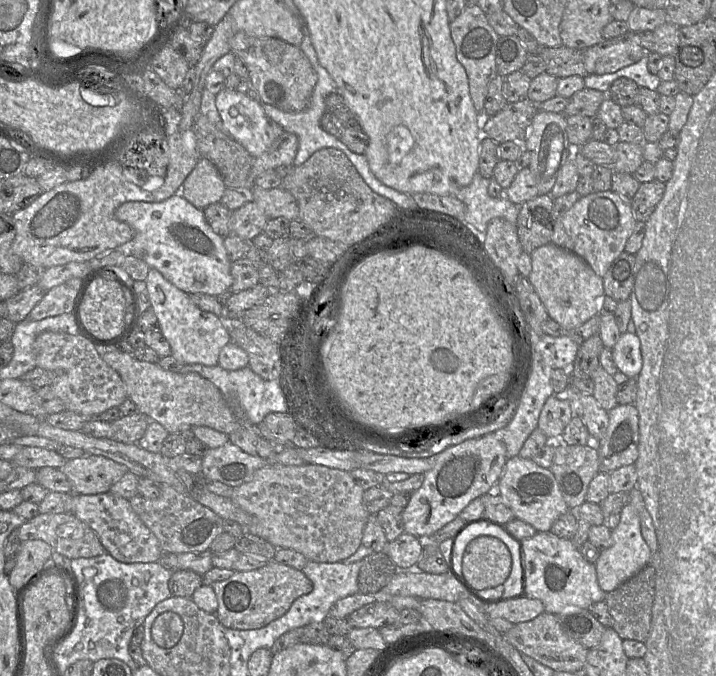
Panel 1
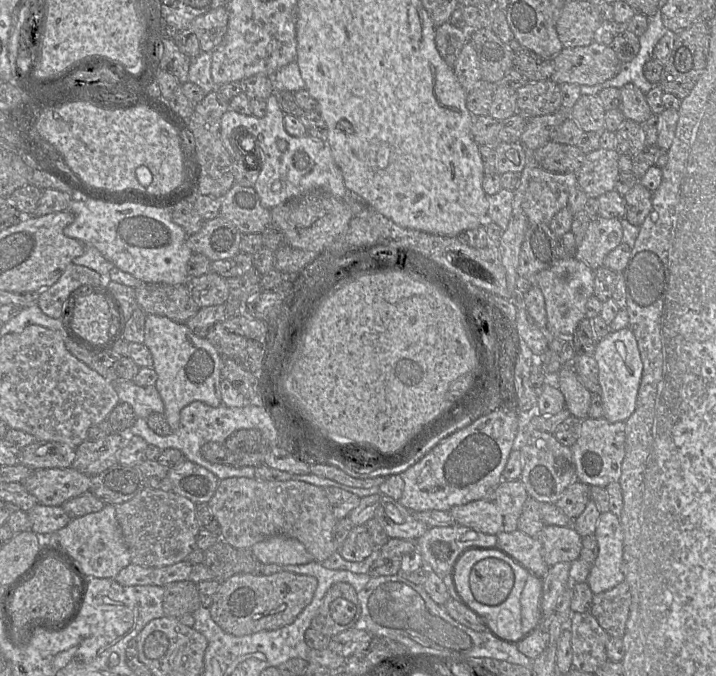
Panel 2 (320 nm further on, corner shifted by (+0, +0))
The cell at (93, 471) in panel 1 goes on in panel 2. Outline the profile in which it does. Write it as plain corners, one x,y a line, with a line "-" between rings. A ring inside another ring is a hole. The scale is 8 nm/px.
73,467
48,468
32,471
22,484
25,489
37,499
38,504
45,506
61,506
66,501
89,491
91,477
92,476
88,476

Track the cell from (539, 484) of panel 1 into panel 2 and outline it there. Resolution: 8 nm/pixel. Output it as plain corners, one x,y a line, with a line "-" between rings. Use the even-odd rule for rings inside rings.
520,479
512,481
502,480
485,497
464,505
455,506
449,512
457,525
466,526
486,534
497,535
501,532
518,530
518,520
528,497
529,495

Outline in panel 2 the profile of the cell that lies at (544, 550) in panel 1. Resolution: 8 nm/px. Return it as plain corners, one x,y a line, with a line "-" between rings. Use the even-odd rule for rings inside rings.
522,531
501,532
497,534
497,543
494,545
501,551
520,559
542,577
545,577
550,568
544,560
543,547
538,538

